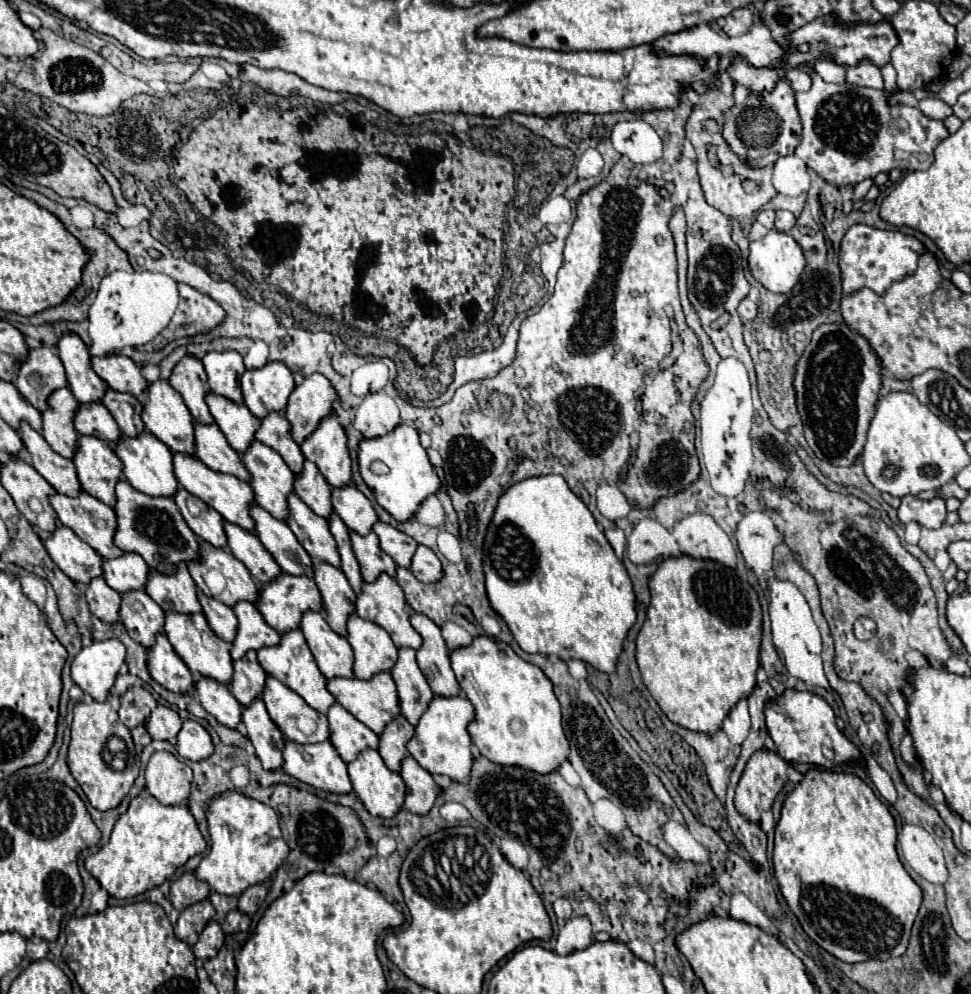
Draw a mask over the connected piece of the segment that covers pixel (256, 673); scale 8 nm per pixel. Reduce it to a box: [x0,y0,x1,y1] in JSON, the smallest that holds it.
[231,651,267,707]

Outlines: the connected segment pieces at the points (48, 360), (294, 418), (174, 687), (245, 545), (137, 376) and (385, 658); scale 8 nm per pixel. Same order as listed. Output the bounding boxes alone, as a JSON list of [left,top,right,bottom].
[[15,345,69,413],[285,373,339,443],[147,635,195,695],[225,521,283,583],[93,355,149,397],[347,615,397,677]]

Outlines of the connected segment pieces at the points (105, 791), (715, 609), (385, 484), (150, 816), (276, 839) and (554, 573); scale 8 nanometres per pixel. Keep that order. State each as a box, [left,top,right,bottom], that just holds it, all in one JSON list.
[[69,697,137,811],[637,557,761,735],[359,425,441,521],[85,789,207,899],[195,791,289,895],[483,475,637,673]]

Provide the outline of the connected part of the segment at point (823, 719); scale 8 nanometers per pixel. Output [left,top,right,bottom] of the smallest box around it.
[765,689,861,769]

